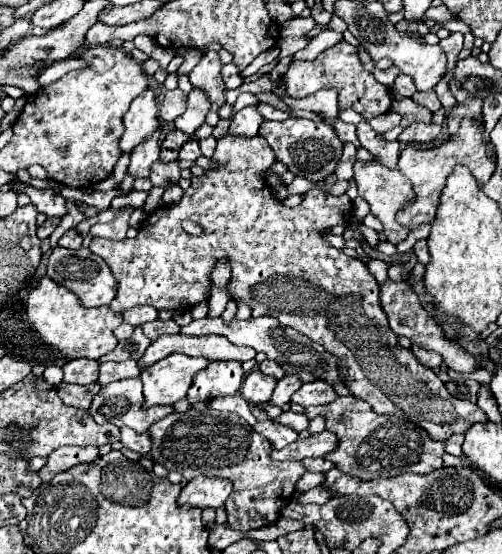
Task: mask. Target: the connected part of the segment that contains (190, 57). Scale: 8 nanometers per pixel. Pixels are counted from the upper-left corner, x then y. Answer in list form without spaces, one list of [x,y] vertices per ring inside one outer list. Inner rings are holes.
[[[199,49],[187,51],[187,53],[185,53],[185,61],[183,61],[181,69],[179,69],[179,75],[189,75],[191,69],[201,61],[201,57],[203,57],[203,51],[199,51]]]

